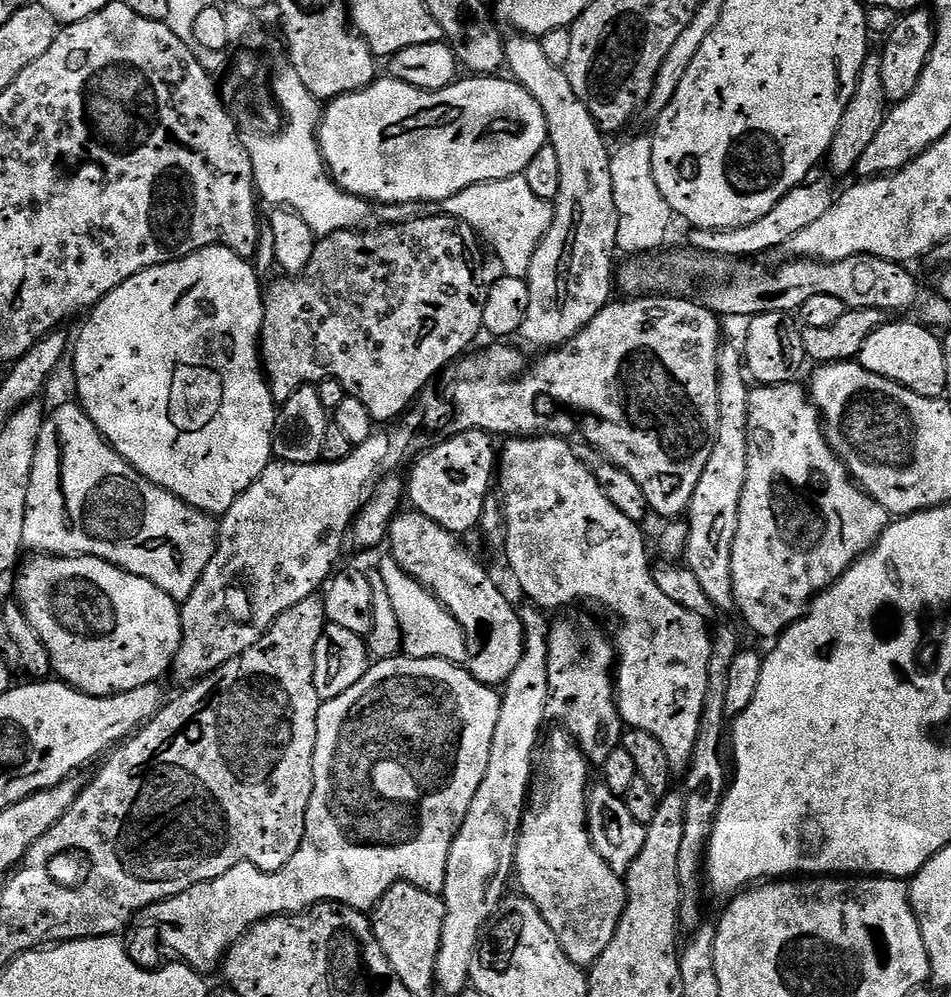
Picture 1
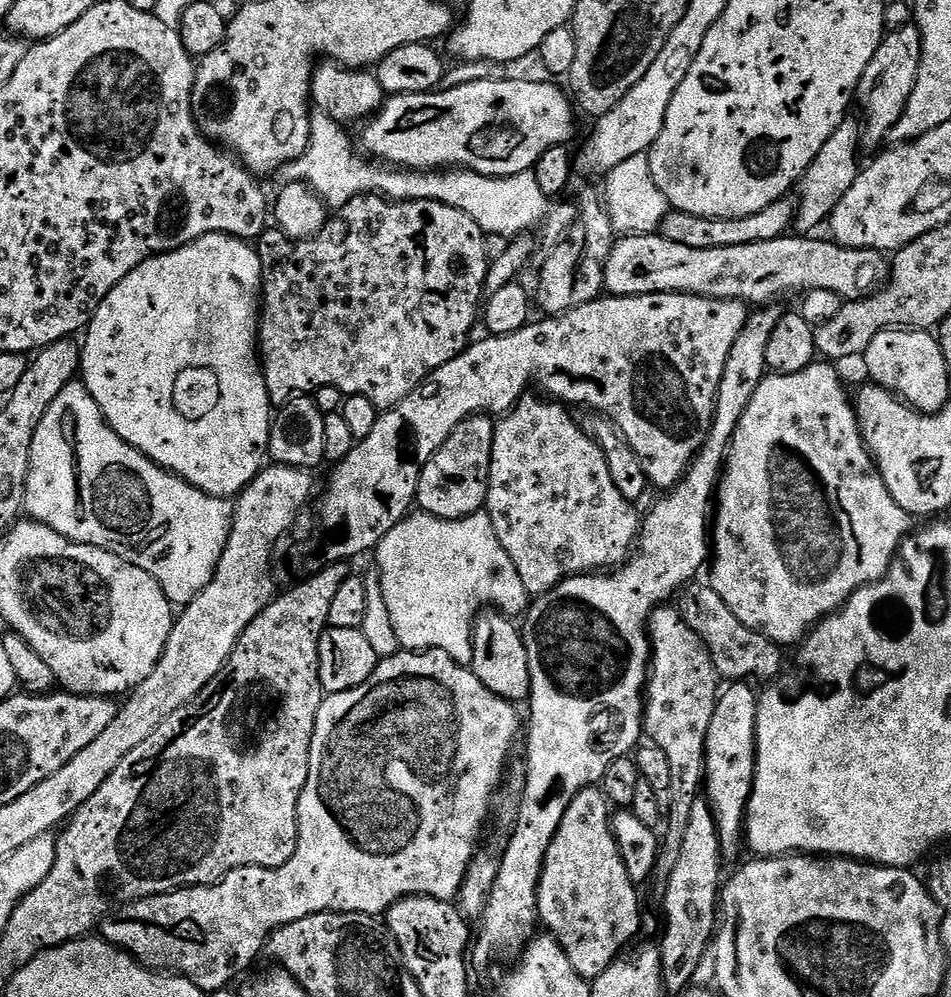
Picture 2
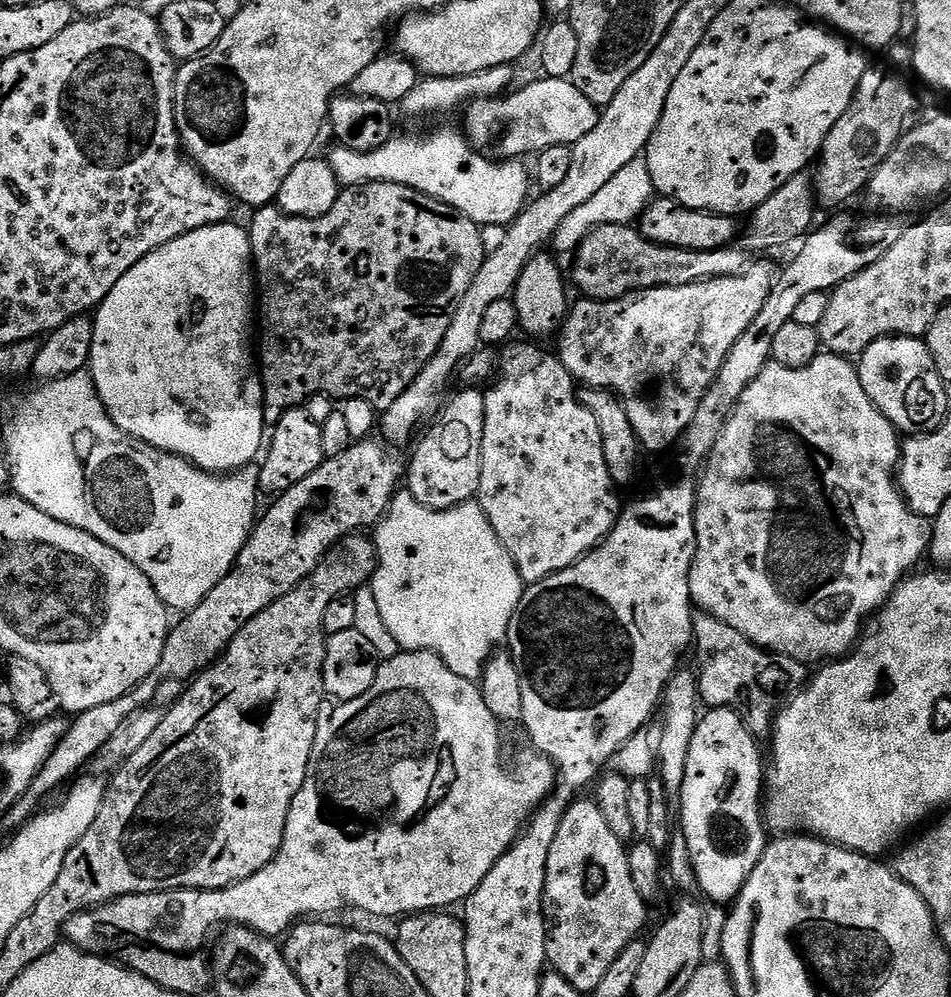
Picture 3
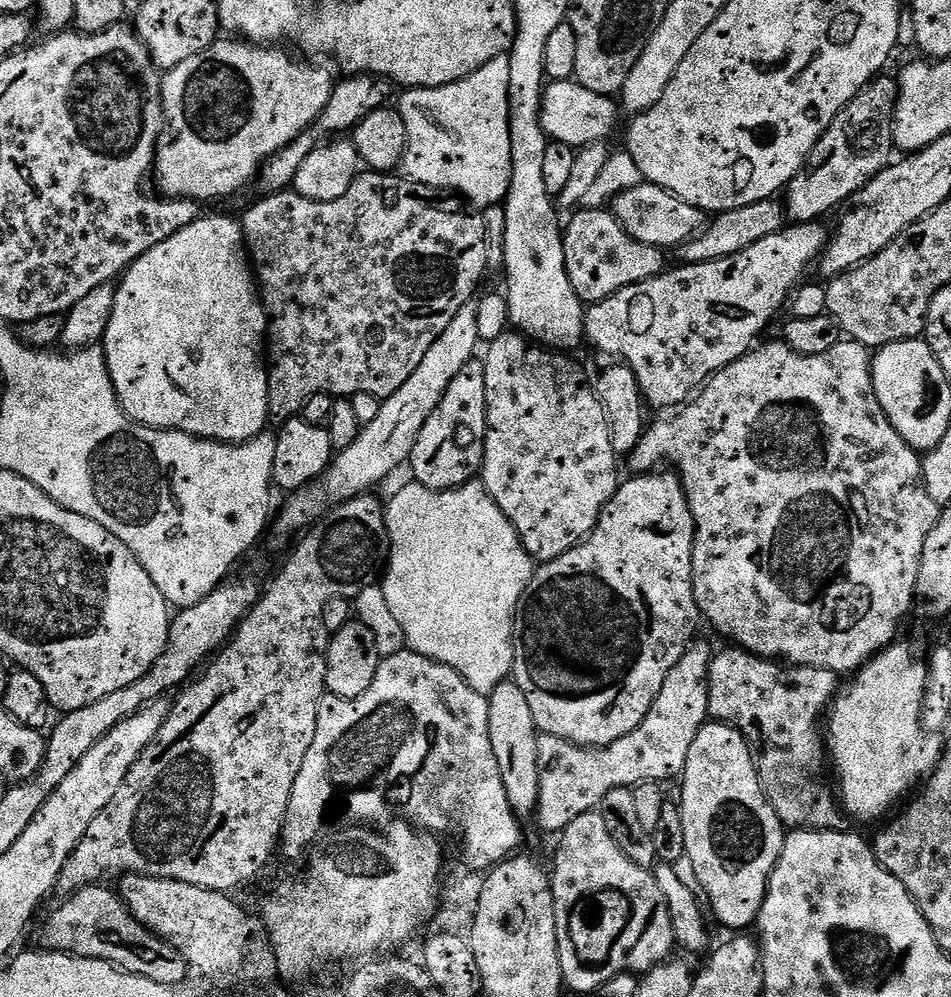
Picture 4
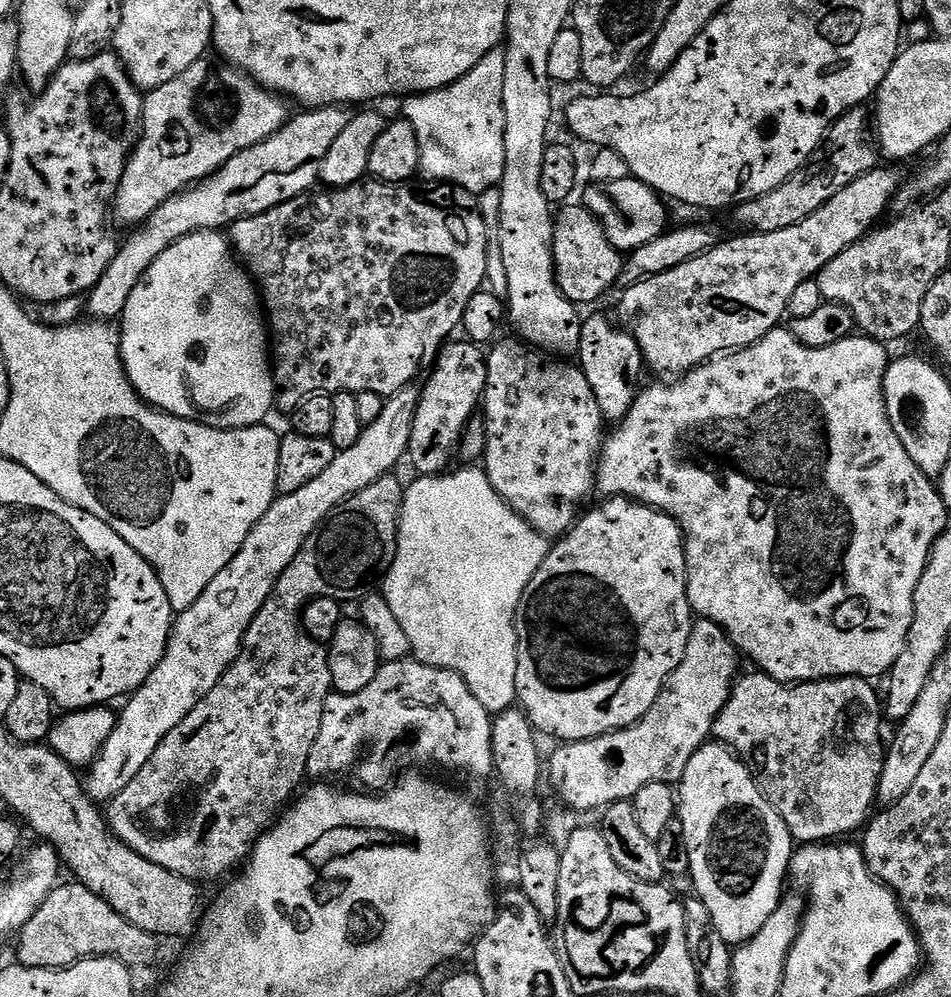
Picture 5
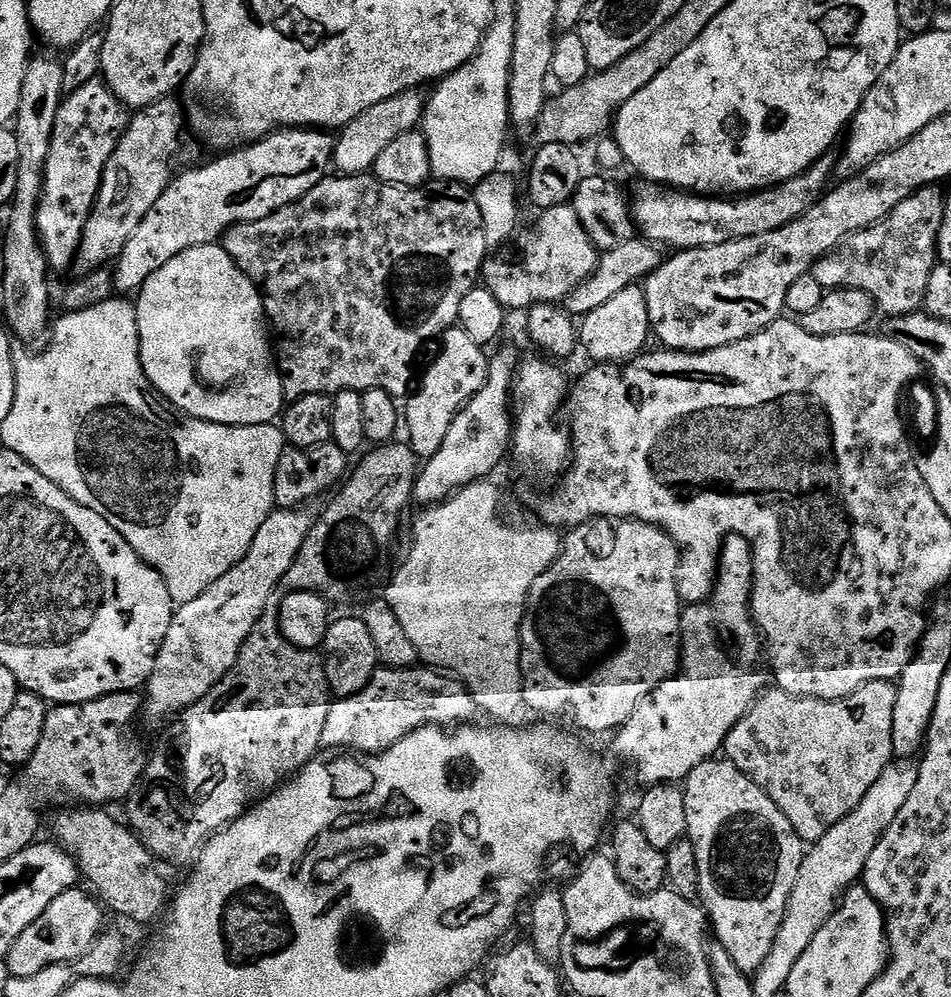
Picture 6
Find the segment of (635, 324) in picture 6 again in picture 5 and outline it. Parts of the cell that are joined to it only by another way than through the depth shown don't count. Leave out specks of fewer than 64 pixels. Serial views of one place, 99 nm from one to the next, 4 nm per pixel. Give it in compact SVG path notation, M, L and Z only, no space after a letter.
M600 314L585 317L582 326L582 337L576 355L579 367L586 374L605 421L617 424L624 420L640 393L640 378L642 370L645 371L646 368L641 346L633 333L617 325L612 326Z

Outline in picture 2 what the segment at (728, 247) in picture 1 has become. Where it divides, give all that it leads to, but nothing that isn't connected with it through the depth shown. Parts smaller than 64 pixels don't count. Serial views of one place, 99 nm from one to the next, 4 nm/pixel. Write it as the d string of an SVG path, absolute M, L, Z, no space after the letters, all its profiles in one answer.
M785 198L766 206L766 210L758 214L742 218L702 218L672 210L661 222L658 232L670 242L679 242L682 246L694 246L694 250L710 250L718 246L746 246L750 242L770 242L785 235L793 227L795 219L795 203Z

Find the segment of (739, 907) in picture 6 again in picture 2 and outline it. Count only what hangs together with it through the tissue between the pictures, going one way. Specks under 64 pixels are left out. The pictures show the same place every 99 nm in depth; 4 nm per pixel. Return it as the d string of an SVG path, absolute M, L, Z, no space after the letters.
M732 682L721 691L716 701L714 718L710 718L710 730L706 734L706 799L712 805L720 835L720 850L725 857L738 855L740 844L742 848L746 840L748 799L756 773L758 692L757 689L752 689L752 686L748 682Z

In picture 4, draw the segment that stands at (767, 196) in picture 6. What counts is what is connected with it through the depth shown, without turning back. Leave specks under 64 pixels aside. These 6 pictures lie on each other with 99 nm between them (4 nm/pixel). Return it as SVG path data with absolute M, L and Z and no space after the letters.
M888 74L872 81L856 99L849 102L824 133L805 167L786 189L786 216L798 224L823 221L827 212L855 197L876 175L893 163L894 139L892 121L896 118L896 100L900 86Z

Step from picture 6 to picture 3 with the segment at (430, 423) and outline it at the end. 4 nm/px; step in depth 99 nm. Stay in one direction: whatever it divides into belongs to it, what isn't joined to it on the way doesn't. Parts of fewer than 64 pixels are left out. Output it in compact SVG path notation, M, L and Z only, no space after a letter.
M468 386L465 392L457 394L456 398L443 409L439 417L440 424L436 425L421 442L412 458L412 469L407 469L406 484L409 484L410 495L420 504L428 508L456 508L460 504L469 503L480 491L482 478L482 442L484 441L484 397L479 387Z

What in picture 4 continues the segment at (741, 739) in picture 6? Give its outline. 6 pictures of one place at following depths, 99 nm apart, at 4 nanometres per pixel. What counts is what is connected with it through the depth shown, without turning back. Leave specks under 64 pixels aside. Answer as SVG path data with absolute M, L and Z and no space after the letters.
M724 646L712 657L708 671L708 714L713 721L728 724L742 734L750 746L758 770L758 782L764 796L774 806L778 818L788 830L840 830L846 813L837 793L824 781L826 744L822 739L822 721L838 695L837 673L821 668L785 666L755 656L739 646Z

